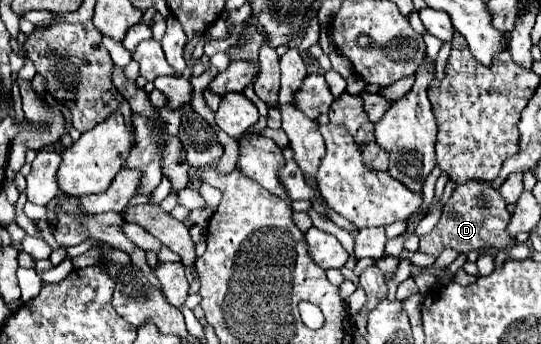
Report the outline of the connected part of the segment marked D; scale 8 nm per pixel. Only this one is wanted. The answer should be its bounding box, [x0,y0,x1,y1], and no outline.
[419,179,515,257]

